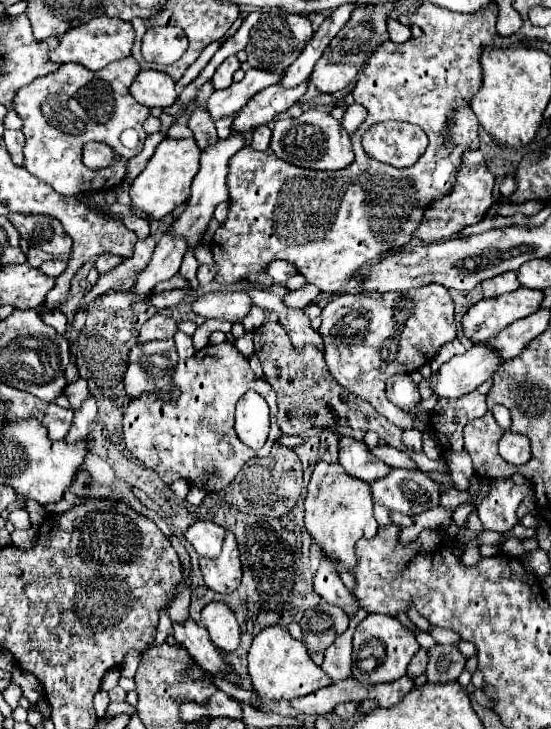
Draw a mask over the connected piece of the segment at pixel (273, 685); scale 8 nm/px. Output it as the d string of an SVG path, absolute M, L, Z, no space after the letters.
M280 626L264 628L254 638L250 652L248 652L248 672L250 672L250 680L252 680L256 694L262 698L272 698L272 700L300 698L300 696L312 694L312 692L332 684L328 674L310 660L306 646L302 642L294 640L288 634L288 630L284 630Z

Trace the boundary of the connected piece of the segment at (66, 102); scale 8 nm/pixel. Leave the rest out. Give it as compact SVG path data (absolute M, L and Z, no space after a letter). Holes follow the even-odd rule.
M132 56L112 62L98 72L86 70L82 64L68 62L56 72L36 78L30 86L22 86L12 104L24 122L24 168L50 184L62 196L114 190L114 186L118 186L126 176L126 160L142 150L146 138L142 122L150 116L150 108L138 104L128 92L138 70L140 66ZM126 128L134 128L140 134L140 144L134 150L120 142L120 134ZM90 140L112 146L118 154L116 162L104 170L88 170L82 164L82 146Z

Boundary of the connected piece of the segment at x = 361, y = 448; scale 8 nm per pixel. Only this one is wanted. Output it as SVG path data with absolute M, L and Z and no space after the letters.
M340 436L338 442L338 462L348 474L364 482L374 482L376 478L382 478L392 470L386 464L382 464L376 456L372 456L366 444L346 436Z

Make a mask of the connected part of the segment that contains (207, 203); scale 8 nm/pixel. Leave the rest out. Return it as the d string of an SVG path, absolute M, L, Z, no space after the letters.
M232 132L226 140L216 140L214 146L208 146L202 156L200 156L200 170L192 180L192 194L188 200L186 210L180 214L180 218L172 224L172 232L176 236L184 236L188 246L198 246L202 240L202 234L210 222L210 218L214 216L214 208L222 202L228 200L228 188L226 188L226 176L228 176L228 160L232 154L236 154L240 148L244 148L246 140L244 134Z

